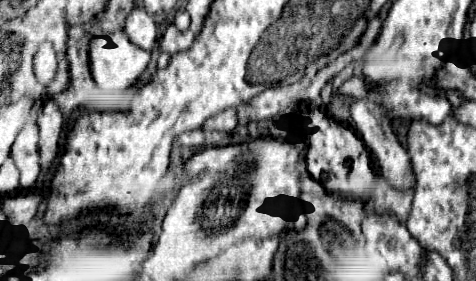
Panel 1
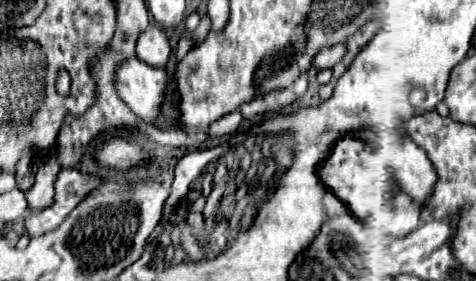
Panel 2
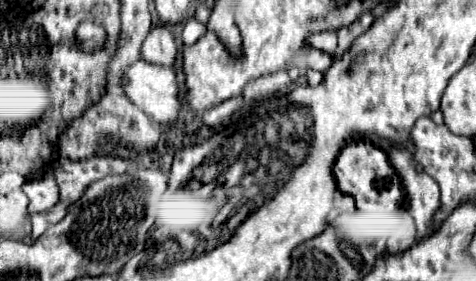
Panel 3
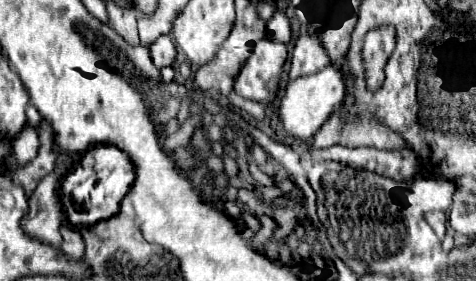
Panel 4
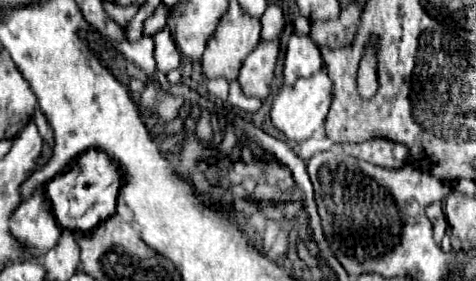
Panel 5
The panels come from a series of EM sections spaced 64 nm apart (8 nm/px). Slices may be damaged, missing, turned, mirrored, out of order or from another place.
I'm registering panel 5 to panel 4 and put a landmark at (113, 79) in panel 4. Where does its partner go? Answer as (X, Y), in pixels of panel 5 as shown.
(114, 84)

